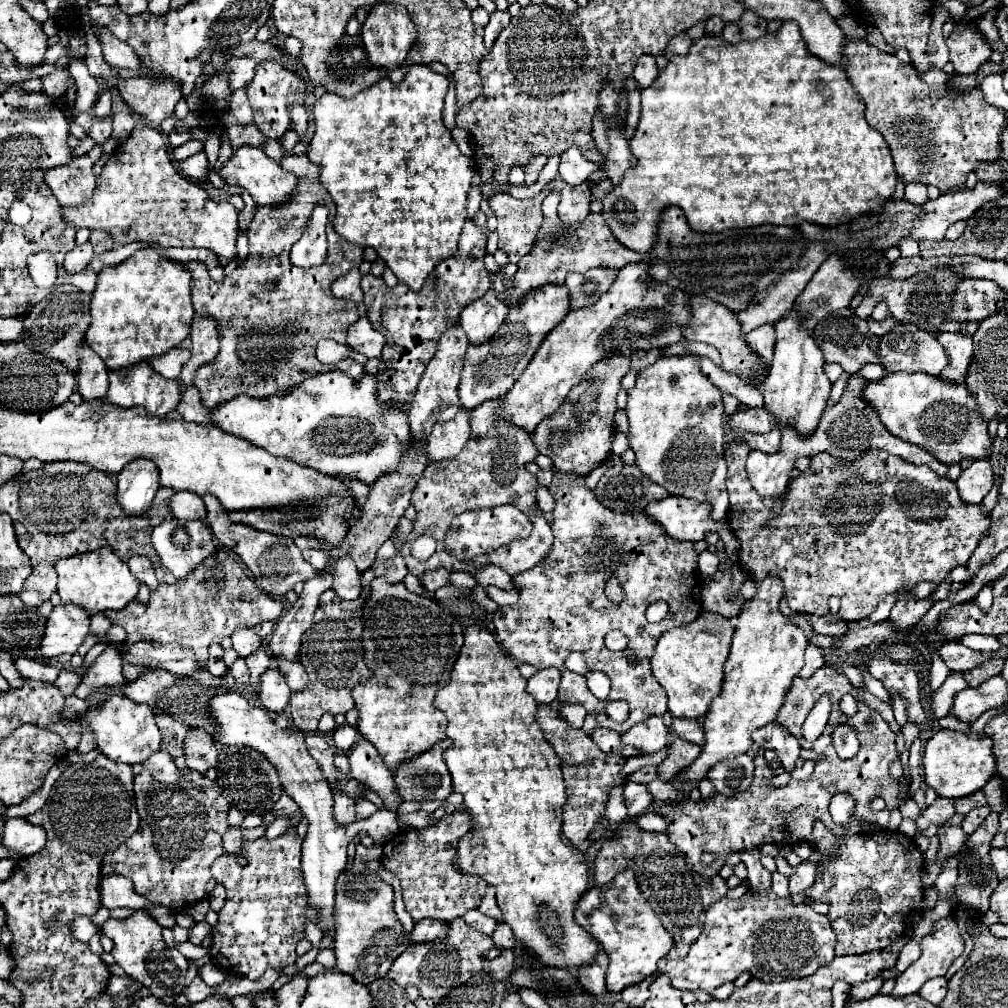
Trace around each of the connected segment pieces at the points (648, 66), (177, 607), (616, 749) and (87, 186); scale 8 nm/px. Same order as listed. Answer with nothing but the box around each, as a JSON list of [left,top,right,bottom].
[[634,56,658,88],[104,548,284,668],[592,728,624,754],[44,156,96,206]]

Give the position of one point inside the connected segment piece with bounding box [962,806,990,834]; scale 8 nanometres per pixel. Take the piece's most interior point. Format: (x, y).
(976, 817)

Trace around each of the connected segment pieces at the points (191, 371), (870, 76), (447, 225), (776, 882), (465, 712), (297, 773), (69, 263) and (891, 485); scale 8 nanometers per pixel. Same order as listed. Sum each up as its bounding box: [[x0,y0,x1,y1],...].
[[180,314,220,386],[842,36,1006,192],[308,64,474,292],[772,872,790,898],[434,624,600,972],[210,690,400,938],[64,242,94,274],[724,442,990,622]]

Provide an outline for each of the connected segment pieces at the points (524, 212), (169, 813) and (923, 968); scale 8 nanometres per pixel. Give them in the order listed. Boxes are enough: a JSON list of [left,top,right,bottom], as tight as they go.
[[488,186,552,262],[102,750,228,910],[892,916,964,998]]

